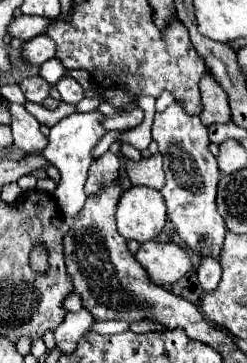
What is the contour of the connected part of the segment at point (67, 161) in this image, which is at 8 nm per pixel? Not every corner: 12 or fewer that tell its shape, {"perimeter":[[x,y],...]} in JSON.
{"perimeter":[[101,111],[71,113],[49,131],[43,155],[59,169],[63,217],[87,195],[91,151],[107,133]]}

